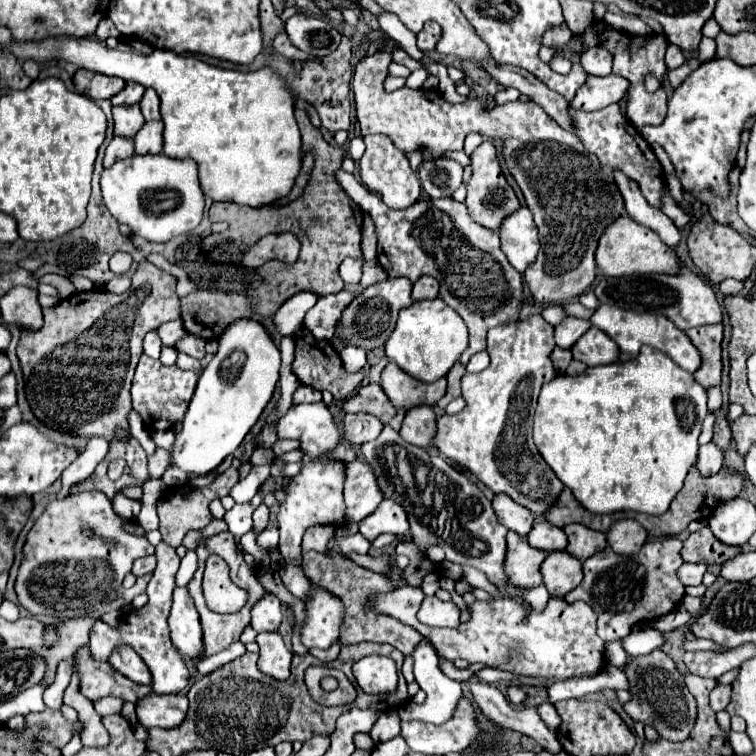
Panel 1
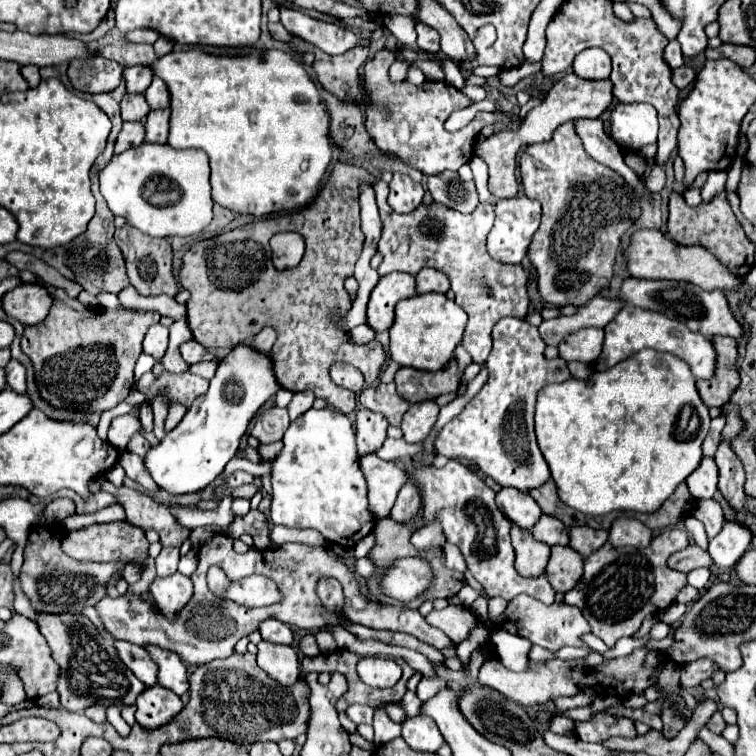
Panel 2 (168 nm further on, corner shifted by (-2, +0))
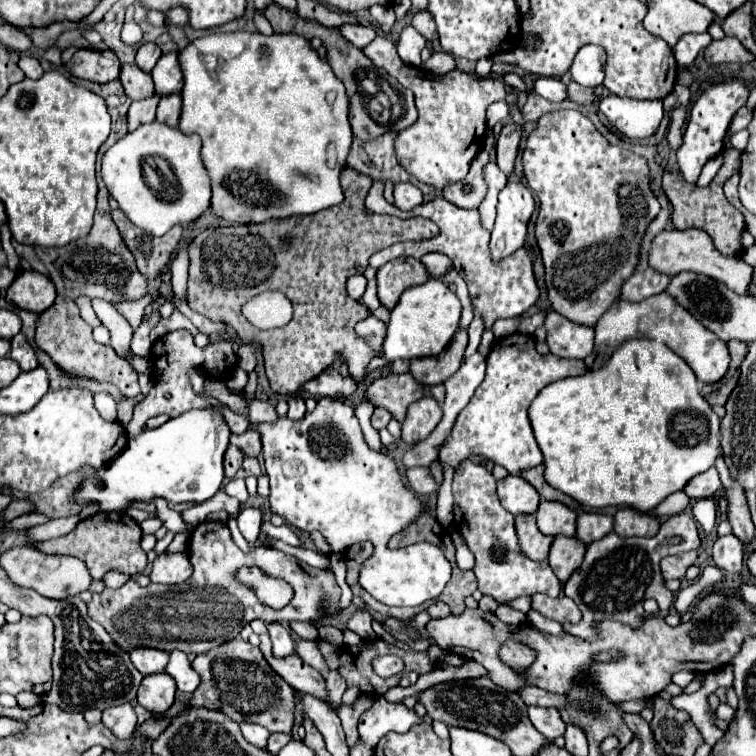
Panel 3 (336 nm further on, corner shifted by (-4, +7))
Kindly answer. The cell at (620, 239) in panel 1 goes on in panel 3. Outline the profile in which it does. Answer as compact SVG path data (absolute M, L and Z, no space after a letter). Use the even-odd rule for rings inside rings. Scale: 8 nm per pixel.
M691 228L691 230L663 230L661 234L657 234L657 238L651 244L651 254L649 254L649 266L655 268L657 272L675 276L683 270L687 272L697 272L697 274L705 274L713 280L719 280L723 284L727 284L731 290L735 290L737 294L747 294L751 278L753 278L753 268L749 264L745 264L739 254L737 256L725 256L721 254L707 232L699 230L699 228Z

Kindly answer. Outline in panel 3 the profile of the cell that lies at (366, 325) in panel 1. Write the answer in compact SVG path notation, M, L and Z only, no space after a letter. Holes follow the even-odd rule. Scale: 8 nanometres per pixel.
M401 256L399 260L391 260L383 268L377 270L379 300L383 306L387 306L391 310L397 304L403 290L407 290L409 286L415 286L415 284L423 284L429 278L431 276L429 276L427 268L423 268L423 264L415 258Z

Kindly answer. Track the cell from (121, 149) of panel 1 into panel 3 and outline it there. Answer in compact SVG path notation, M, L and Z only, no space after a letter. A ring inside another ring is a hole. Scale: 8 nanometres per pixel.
M159 94L147 98L147 100L137 100L131 104L129 108L129 130L135 130L139 128L141 124L145 122L151 122L155 120L155 110L157 110L157 104L159 104Z

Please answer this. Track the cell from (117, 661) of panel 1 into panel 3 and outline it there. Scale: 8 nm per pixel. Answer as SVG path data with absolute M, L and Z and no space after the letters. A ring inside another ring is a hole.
M133 648L131 650L133 666L145 676L153 674L155 670L163 672L167 666L167 660L169 660L169 654L163 650L151 650L151 648Z

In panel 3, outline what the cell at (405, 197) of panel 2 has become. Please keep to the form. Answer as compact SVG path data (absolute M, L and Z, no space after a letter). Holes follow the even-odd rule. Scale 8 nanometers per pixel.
M395 184L395 206L399 210L413 210L423 202L423 194L417 186L413 184Z

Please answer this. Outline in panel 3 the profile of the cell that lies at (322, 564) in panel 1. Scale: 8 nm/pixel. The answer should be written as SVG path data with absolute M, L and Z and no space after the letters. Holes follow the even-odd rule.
M355 612L349 620L347 620L347 628L353 630L355 634L359 634L363 640L375 640L375 632L371 628L371 614L369 612Z

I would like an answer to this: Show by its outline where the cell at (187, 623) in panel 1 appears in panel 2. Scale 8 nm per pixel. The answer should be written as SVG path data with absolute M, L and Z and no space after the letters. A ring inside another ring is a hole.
M181 573L163 579L157 577L151 585L151 595L157 601L159 611L165 617L175 619L177 611L181 611L181 607L185 607L185 603L189 603L189 599L193 597L193 583Z

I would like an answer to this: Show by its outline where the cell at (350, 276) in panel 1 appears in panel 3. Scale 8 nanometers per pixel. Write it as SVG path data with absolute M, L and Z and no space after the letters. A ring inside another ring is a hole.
M361 274L351 276L351 278L347 280L347 294L349 294L353 300L361 300L361 296L363 296L363 292L365 292L365 284L367 284L367 280L365 280Z

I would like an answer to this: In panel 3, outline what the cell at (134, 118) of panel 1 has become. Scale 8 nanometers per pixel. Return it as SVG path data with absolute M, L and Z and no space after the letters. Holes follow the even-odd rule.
M121 64L119 80L121 80L121 84L123 84L123 88L125 88L125 92L127 92L127 96L131 100L149 98L151 94L155 94L155 86L153 86L151 74L143 72L135 64Z

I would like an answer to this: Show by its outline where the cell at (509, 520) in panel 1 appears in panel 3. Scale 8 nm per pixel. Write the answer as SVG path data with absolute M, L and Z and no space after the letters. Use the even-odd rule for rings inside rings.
M507 476L499 480L497 494L505 510L511 514L533 514L539 506L537 490L527 484L521 476Z

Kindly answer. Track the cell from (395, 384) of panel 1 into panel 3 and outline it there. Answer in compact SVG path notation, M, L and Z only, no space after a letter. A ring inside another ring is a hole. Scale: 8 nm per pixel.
M459 328L451 338L451 344L439 356L411 360L409 372L423 386L443 384L449 376L453 376L459 370L465 348L467 348L467 330Z

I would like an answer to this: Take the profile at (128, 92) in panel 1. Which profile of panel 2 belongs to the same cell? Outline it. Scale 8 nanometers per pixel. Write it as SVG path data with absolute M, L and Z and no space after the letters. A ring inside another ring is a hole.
M135 65L135 67L125 67L123 79L125 79L125 89L127 89L127 93L139 95L139 93L145 93L145 89L149 87L153 75L151 75L151 71L149 71L147 67Z

